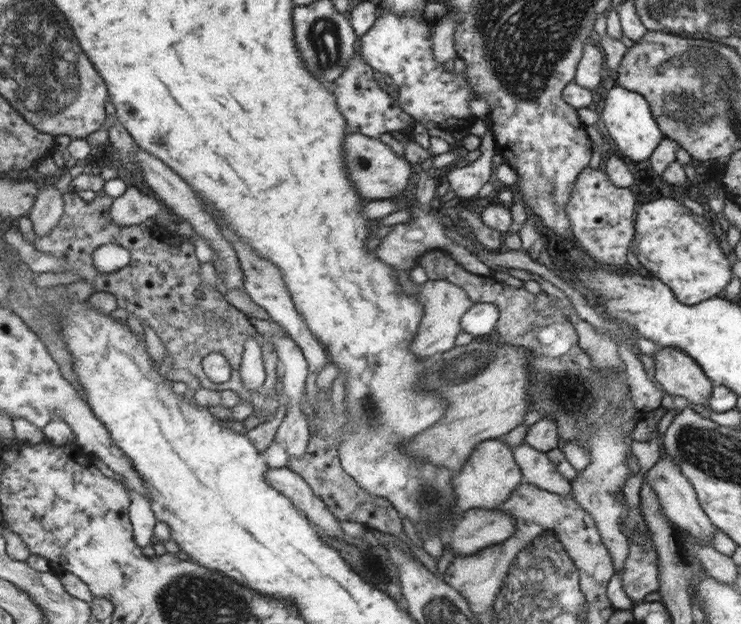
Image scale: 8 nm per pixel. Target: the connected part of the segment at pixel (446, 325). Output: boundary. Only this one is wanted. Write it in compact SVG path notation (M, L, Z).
M427 279L420 287L415 300L423 308L423 328L419 328L419 336L414 336L410 351L416 358L431 358L431 354L444 352L453 346L455 334L461 330L461 318L471 308L473 302L459 285L446 280Z

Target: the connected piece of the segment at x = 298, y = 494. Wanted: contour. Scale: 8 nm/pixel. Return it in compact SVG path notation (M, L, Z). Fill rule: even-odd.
M288 466L285 468L269 468L266 472L266 480L270 481L274 488L289 496L297 508L304 510L306 516L317 527L321 527L327 535L345 539L339 532L338 519L334 512L328 508L328 504L314 493L312 485L303 478L298 472L291 470Z

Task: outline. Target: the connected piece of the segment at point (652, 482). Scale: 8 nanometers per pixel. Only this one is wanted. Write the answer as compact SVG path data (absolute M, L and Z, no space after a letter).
M663 453L658 456L657 462L645 473L644 482L655 493L662 514L675 526L687 531L692 537L697 537L702 544L711 545L710 540L714 533L714 526L711 524L708 516L701 510L693 487L679 472L674 460L667 453Z

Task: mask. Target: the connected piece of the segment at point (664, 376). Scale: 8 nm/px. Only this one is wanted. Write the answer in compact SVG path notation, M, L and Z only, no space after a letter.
M663 346L652 356L658 386L672 396L681 396L690 406L708 406L713 382L697 363L675 347Z

